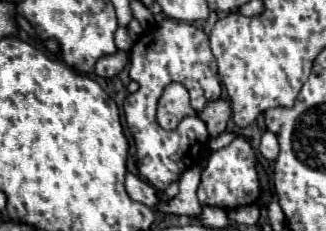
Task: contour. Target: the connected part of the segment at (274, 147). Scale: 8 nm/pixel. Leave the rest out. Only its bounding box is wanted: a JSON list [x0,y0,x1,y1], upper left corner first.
[260,131,278,161]

